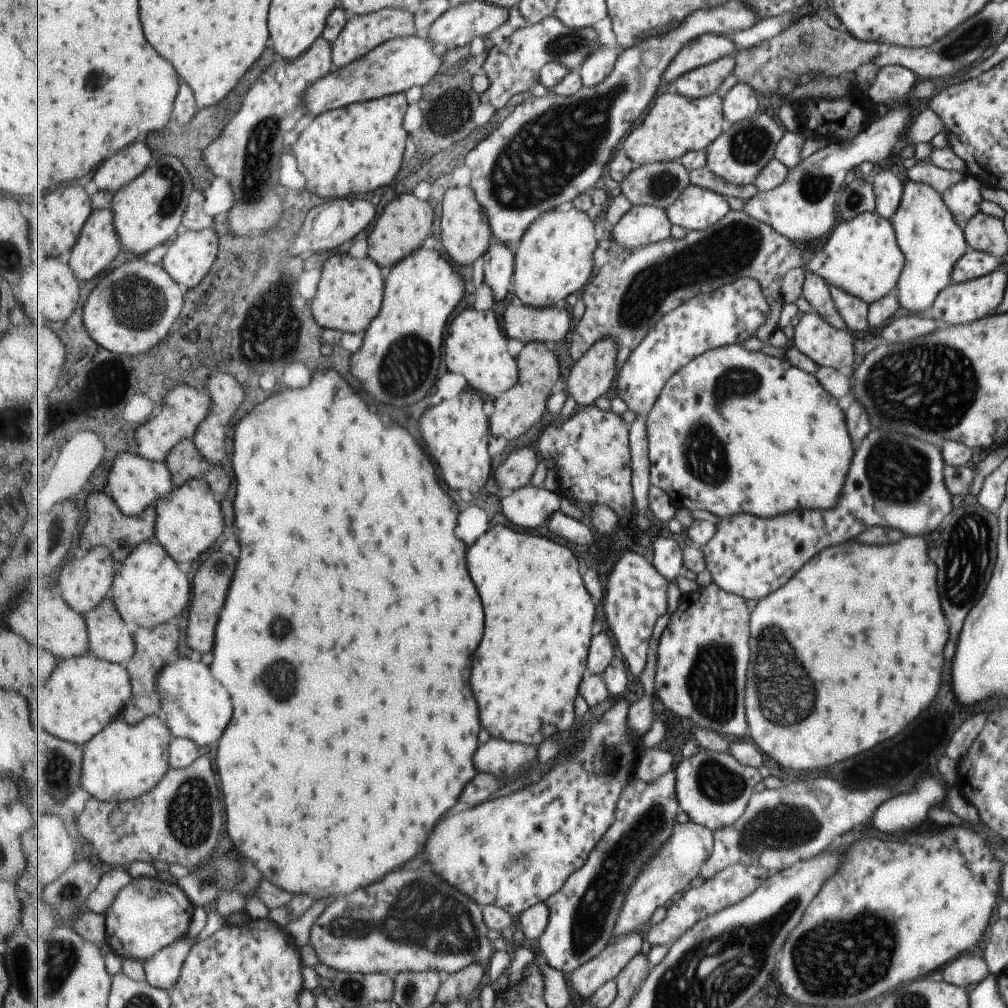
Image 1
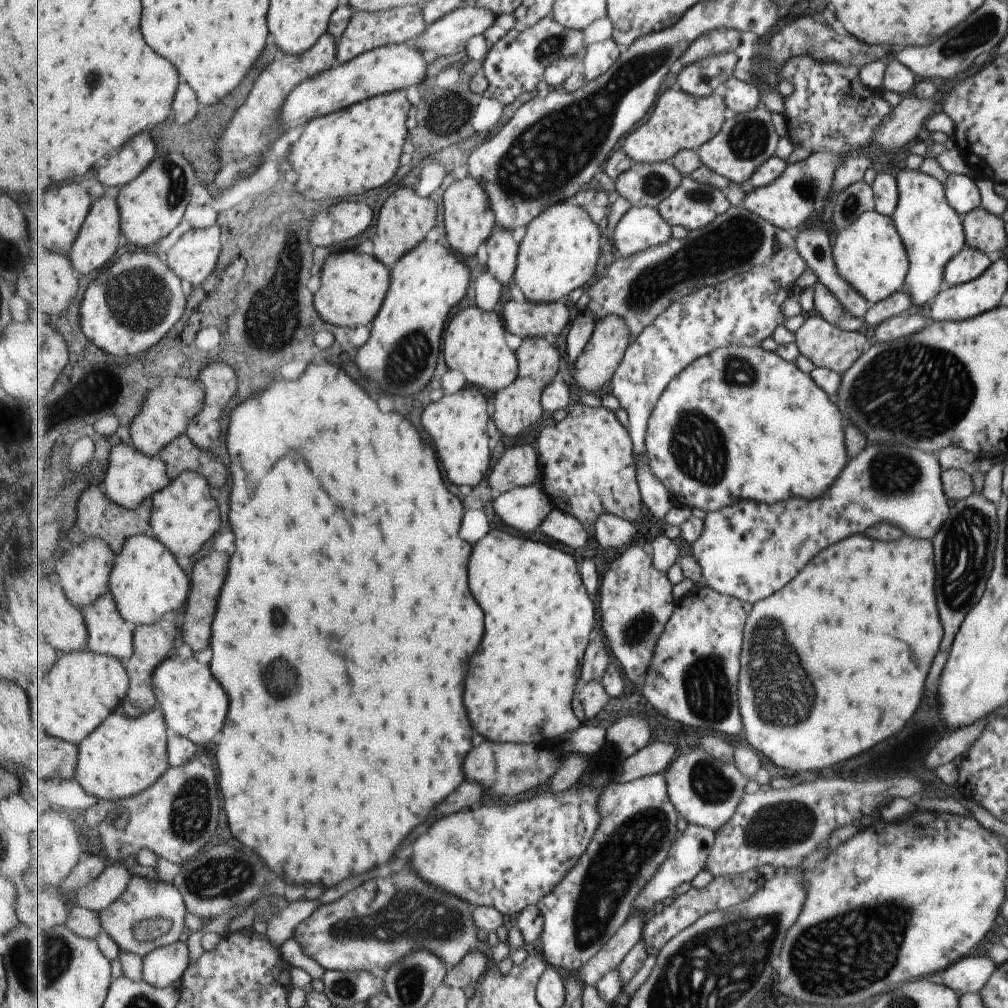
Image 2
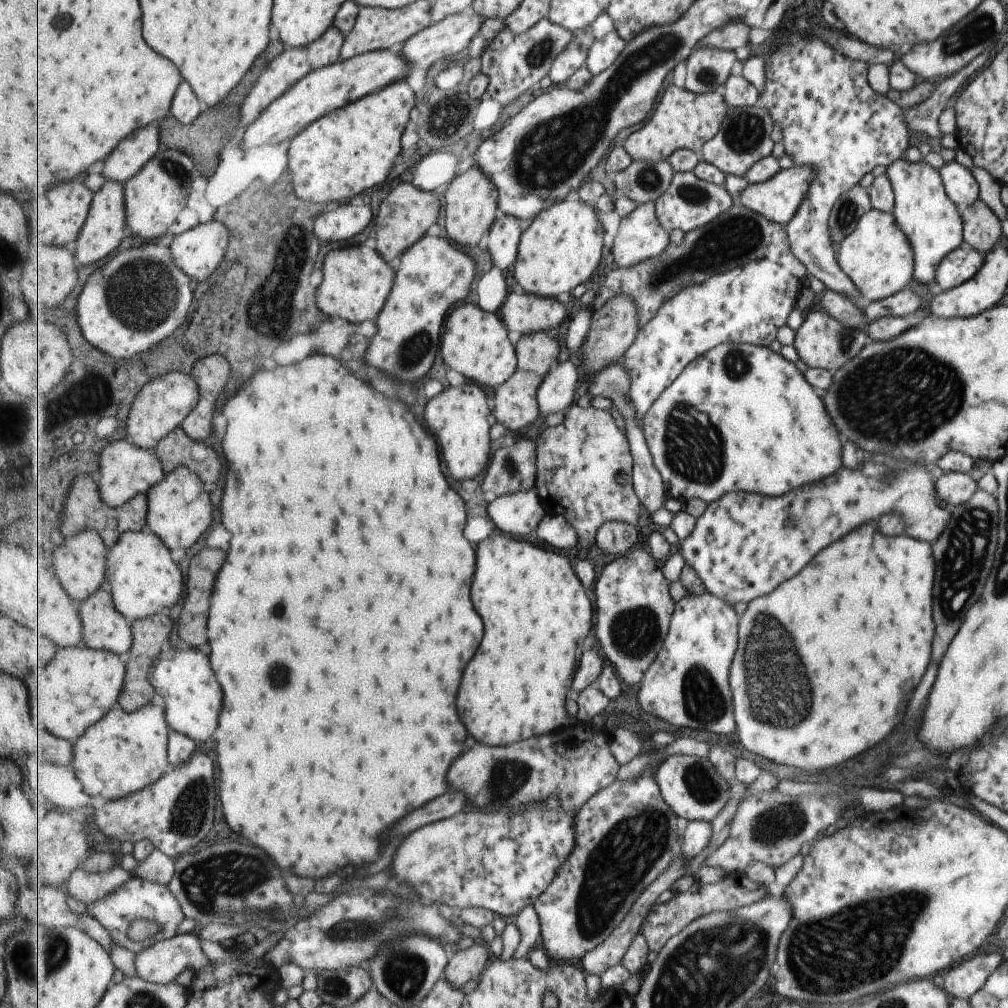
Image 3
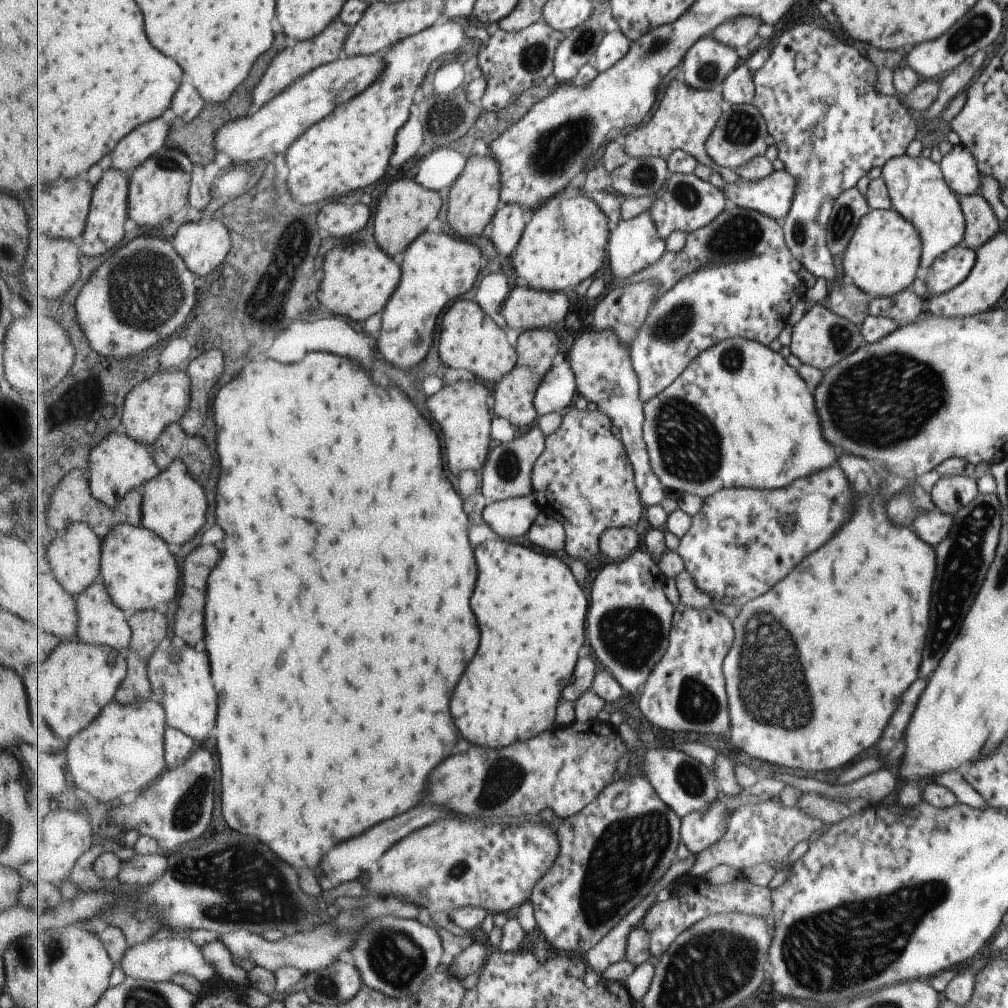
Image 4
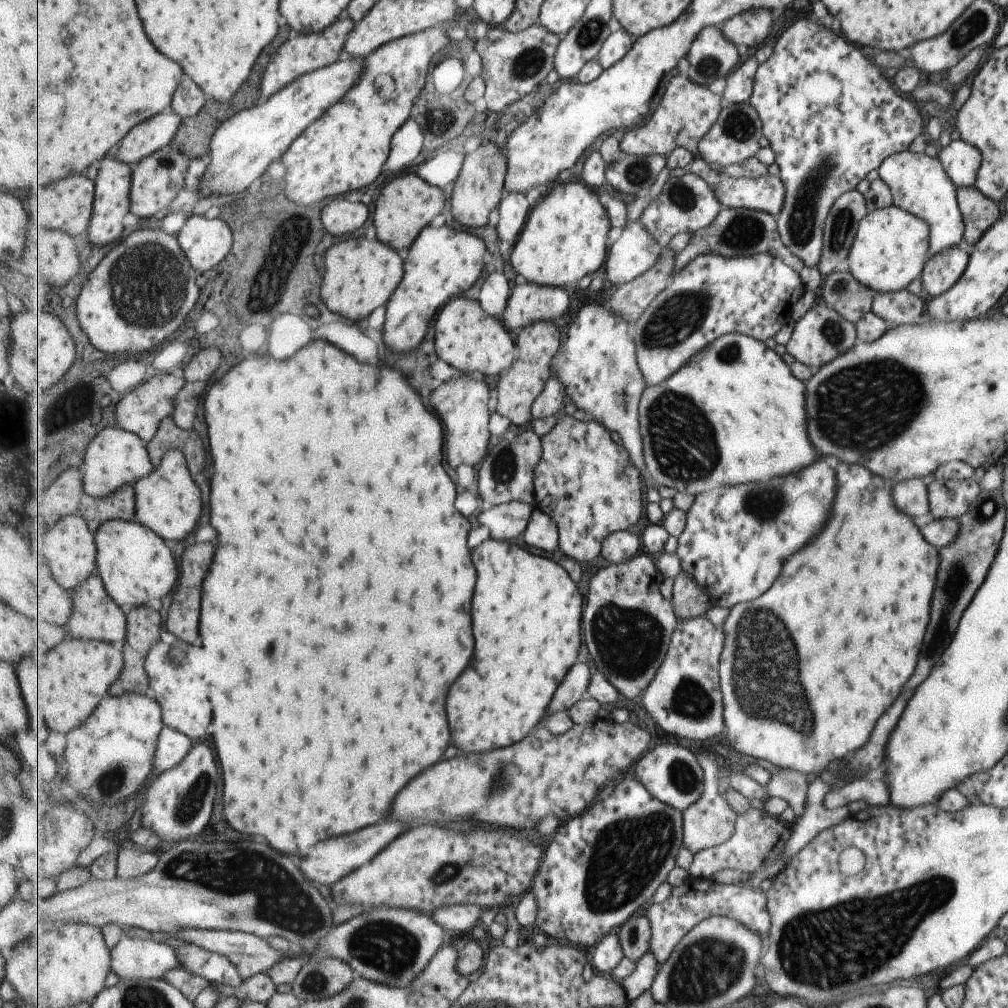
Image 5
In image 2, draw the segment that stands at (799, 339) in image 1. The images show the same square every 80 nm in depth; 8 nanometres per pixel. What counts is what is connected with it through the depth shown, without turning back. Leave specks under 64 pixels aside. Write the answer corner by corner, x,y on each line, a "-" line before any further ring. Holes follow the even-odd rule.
815,312
804,314
803,324
794,332
794,343
798,348
799,354
805,356
811,364
816,367
823,367
838,375
846,371
857,360
858,356
864,351
865,346
871,340
867,331
844,331

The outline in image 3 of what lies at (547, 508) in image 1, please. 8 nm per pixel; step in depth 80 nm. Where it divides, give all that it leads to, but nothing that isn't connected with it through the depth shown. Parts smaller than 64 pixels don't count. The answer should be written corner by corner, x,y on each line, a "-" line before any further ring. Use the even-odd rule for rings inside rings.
536,489
488,500
487,514
497,530
511,536
529,536
547,514

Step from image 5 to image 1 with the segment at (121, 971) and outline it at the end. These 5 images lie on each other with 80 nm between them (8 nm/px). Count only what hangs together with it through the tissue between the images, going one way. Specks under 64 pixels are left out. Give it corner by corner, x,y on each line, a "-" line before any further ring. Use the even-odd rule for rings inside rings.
179,939
144,962
146,980
154,987
171,991
181,976
191,952
191,939

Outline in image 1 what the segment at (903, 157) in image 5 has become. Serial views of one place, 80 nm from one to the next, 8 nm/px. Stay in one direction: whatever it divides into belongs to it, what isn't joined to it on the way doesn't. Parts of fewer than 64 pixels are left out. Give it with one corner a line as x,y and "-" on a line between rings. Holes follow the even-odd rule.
908,178
902,182
900,201
889,221
895,233
897,246
904,256
904,265
897,279
894,292
900,306
905,310
910,313
921,312
921,310
929,308
937,293
951,283
952,266
967,249
964,232
951,216
950,210
947,210
943,204
939,193
927,184
911,181

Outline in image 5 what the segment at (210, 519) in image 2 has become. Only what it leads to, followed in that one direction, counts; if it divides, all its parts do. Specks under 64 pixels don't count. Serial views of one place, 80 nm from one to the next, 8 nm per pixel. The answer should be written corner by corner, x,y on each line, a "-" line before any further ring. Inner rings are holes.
172,448
163,455
159,466
133,484
138,504
136,521
148,526
167,540
183,540
189,532
195,530
195,526
201,518
201,512
203,512
201,490
195,484
195,480
191,478
189,468
183,451

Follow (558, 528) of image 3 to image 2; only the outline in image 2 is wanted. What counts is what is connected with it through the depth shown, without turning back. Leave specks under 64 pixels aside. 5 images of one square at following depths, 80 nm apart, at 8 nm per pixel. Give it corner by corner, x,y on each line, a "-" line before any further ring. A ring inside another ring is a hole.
553,509
539,528
547,538
561,542
569,548
583,548
587,544
588,530
574,516

